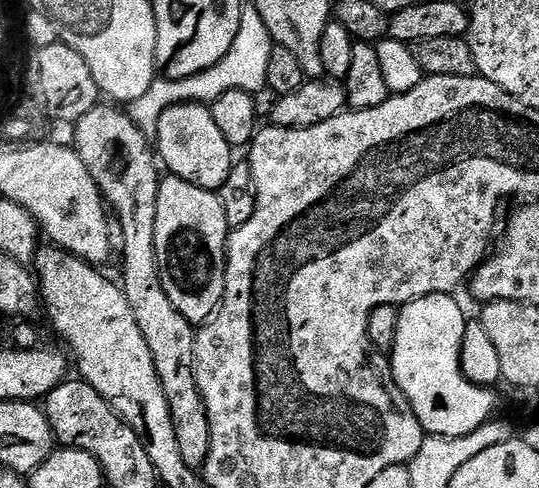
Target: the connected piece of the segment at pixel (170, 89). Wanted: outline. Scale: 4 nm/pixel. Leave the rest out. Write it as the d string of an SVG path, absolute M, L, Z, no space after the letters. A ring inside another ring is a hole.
M242 22L238 26L234 46L230 46L230 50L226 50L224 57L205 72L199 72L190 78L174 78L173 80L157 78L153 80L150 90L146 90L146 94L142 94L142 98L132 101L130 105L132 121L140 127L140 131L145 136L152 138L155 137L158 130L158 118L162 118L162 114L166 114L166 110L170 110L170 106L179 104L211 106L215 100L222 98L222 94L226 94L226 90L256 93L267 88L266 69L270 63L270 50L274 45L271 36L259 35L248 36L248 24Z

